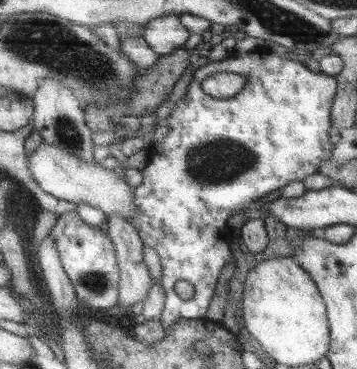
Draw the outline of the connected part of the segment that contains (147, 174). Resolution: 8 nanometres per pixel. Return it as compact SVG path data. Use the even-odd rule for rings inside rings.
M257 50L246 53L242 56L235 56L233 54L222 58L222 61L212 61L198 67L192 73L192 79L186 87L185 95L175 103L174 108L166 118L166 124L168 126L167 134L162 138L161 141L150 146L148 149L147 162L141 169L142 180L136 187L132 187L132 205L136 207L135 214L131 219L128 219L134 226L136 233L139 238L143 241L143 245L152 247L156 250L161 263L161 276L160 285L165 293L165 300L163 303L163 310L160 312L159 320L164 328L164 332L173 326L173 323L177 319L195 319L200 320L206 315L208 311L208 303L214 293L214 287L216 287L216 281L218 281L218 275L220 271L233 260L233 255L230 252L230 239L233 237L234 232L227 225L227 219L229 215L233 213L244 211L251 207L252 203L258 199L266 196L271 191L280 190L285 187L288 182L291 181L303 181L304 177L316 173L320 167L321 161L329 159L332 153L333 145L328 141L328 130L330 130L330 107L332 106L333 100L335 99L337 89L337 82L334 76L328 76L322 73L313 73L310 69L298 61L291 60L290 58L278 57L273 55L266 50ZM220 71L226 71L226 73L234 73L244 77L246 83L244 87L232 95L229 99L214 99L200 90L200 85L208 75L212 73L220 73ZM178 280L188 281L193 285L193 295L190 299L181 299L174 292L174 283Z

